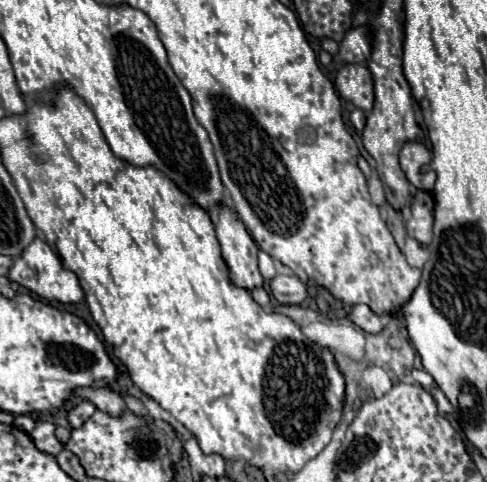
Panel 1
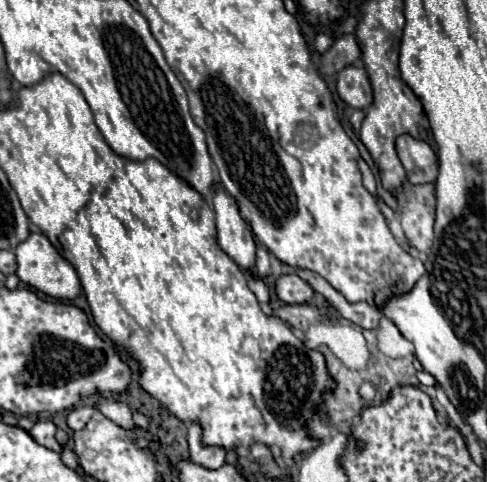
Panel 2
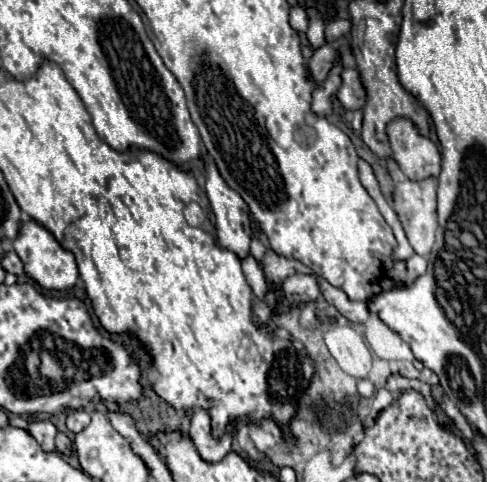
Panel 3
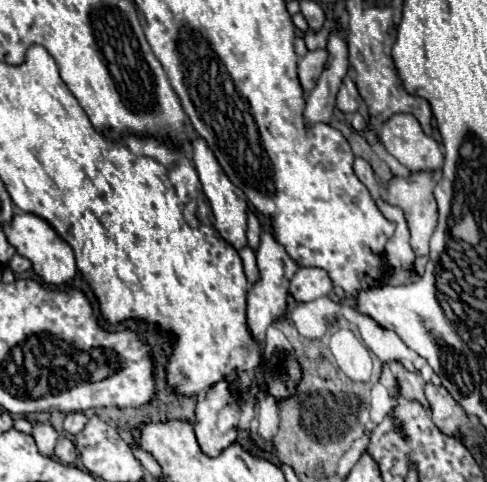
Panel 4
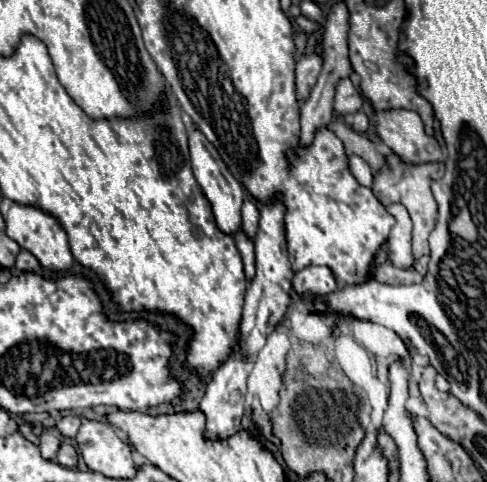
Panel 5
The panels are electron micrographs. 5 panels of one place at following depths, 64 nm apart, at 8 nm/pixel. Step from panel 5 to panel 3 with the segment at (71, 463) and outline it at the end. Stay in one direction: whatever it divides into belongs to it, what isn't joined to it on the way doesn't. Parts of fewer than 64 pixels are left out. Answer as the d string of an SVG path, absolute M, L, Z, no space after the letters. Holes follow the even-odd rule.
M62 432L56 436L56 452L60 452L62 456L72 456L72 442Z

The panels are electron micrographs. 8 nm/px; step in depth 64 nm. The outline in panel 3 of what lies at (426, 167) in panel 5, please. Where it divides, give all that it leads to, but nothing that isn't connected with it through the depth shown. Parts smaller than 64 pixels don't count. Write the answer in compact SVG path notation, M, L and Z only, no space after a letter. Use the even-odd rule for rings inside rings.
M430 176L424 180L404 180L394 188L394 190L404 190L404 192L398 192L398 198L394 200L394 210L400 216L400 222L406 230L406 236L410 238L414 252L420 256L428 256L430 248L434 244L434 232L436 232L436 224L438 224L436 186L438 186L438 178Z

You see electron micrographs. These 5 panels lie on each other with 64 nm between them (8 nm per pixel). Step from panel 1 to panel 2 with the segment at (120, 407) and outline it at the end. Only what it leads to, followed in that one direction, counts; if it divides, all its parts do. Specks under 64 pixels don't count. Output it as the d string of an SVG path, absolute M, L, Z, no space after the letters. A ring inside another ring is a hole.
M101 397L97 405L100 412L117 425L126 430L132 430L135 428L132 413L127 404L120 400L110 401Z

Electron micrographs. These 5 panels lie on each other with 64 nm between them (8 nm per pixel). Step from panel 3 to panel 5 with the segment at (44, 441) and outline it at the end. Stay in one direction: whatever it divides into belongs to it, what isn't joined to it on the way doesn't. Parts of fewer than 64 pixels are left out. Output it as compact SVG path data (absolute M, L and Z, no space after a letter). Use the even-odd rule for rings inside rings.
M52 430L42 432L42 436L40 436L40 452L42 452L42 456L46 460L54 460L56 452L60 448L60 442L62 442L60 436L56 436Z

